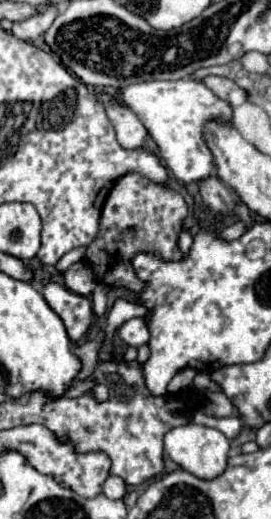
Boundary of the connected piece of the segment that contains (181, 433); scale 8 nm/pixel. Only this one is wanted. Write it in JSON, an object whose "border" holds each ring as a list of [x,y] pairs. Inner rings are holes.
{"border":[[[183,424],[171,428],[165,434],[165,452],[173,462],[177,462],[183,470],[191,472],[197,478],[211,480],[217,478],[227,468],[227,452],[229,452],[229,438],[219,432],[217,428],[199,426],[199,424]]]}

